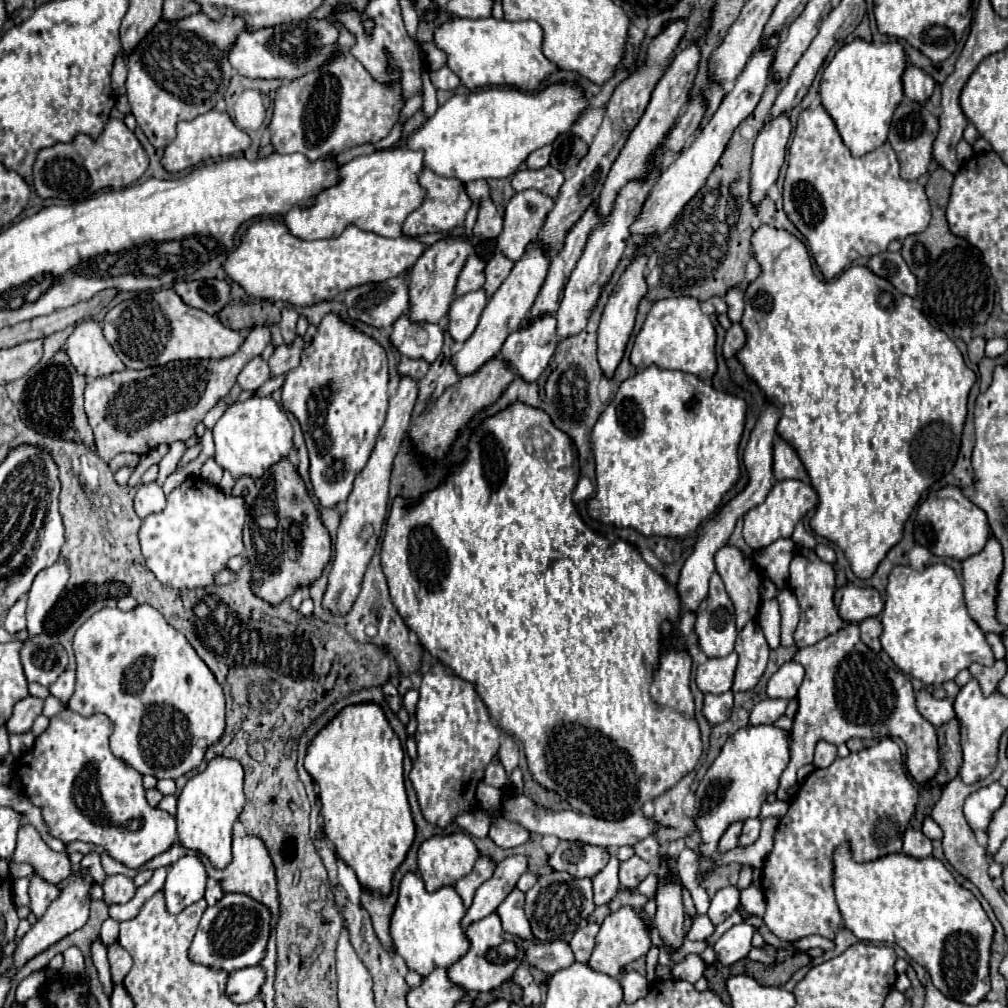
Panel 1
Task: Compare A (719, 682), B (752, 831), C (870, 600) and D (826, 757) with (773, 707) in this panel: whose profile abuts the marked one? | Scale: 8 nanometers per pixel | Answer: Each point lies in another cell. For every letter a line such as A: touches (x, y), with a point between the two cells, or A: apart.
A: apart
B: apart
C: apart
D: apart

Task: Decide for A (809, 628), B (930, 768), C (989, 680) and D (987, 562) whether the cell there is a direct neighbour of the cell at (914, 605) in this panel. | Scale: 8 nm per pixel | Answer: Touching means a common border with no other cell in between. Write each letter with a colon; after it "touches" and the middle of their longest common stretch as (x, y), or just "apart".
A: apart
B: touches (899, 670)
C: touches (981, 663)
D: touches (967, 608)

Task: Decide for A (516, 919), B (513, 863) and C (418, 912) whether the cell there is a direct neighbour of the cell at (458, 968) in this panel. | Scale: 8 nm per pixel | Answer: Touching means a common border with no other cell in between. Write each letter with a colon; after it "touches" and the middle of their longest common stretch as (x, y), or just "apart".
A: touches (508, 931)
B: touches (479, 919)
C: touches (464, 953)

